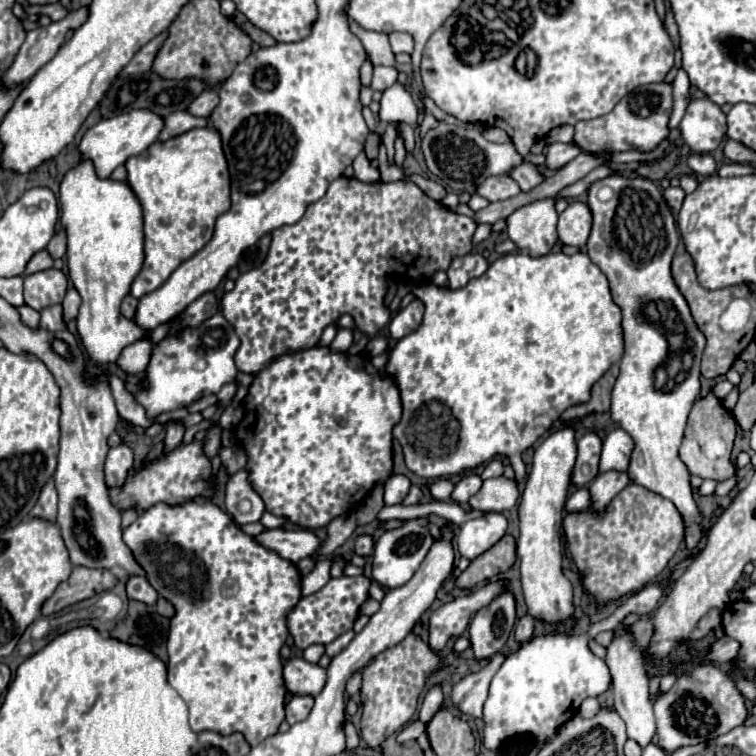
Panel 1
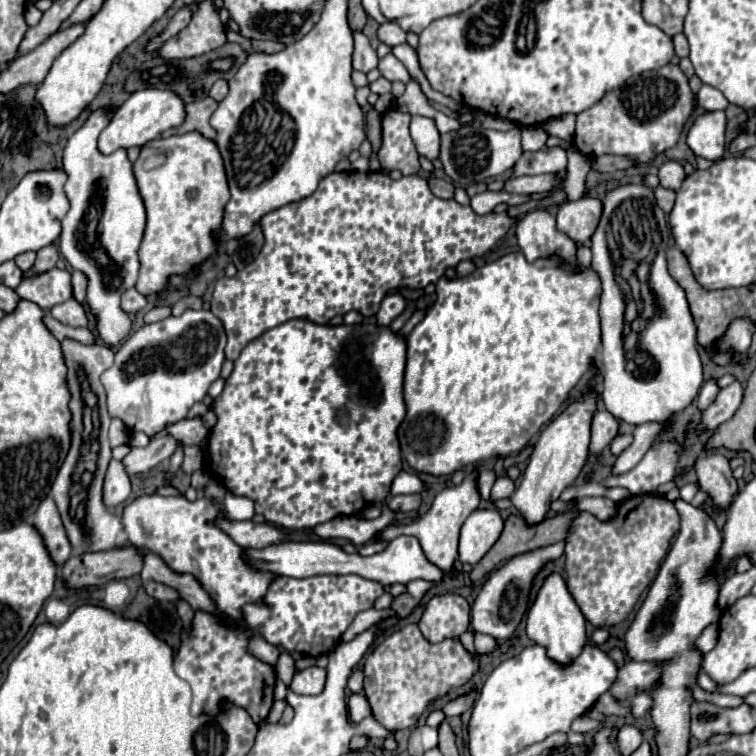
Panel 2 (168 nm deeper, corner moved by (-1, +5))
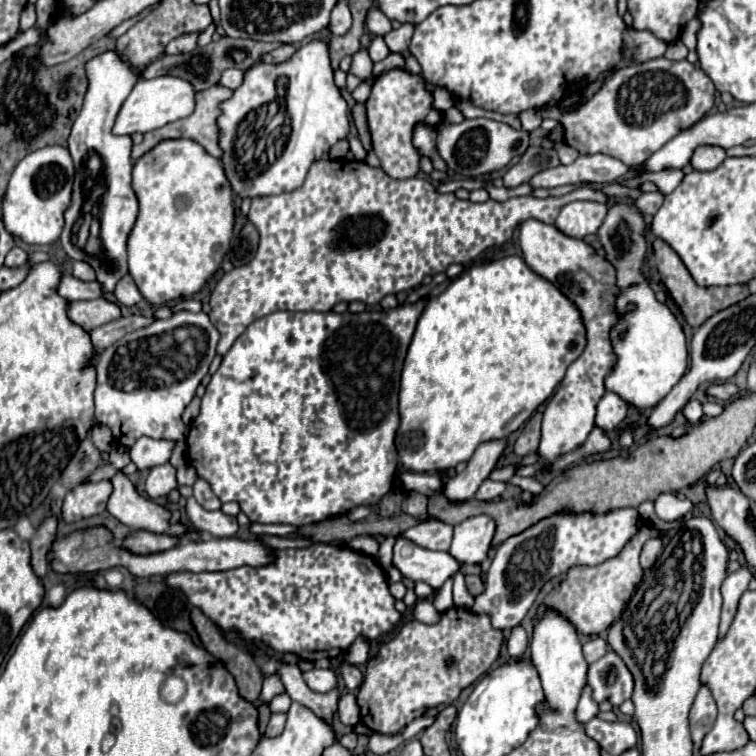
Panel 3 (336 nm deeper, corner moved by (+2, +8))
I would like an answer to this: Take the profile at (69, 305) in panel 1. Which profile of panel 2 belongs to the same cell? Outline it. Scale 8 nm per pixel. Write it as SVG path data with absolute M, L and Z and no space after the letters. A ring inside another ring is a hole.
M73 270L73 294L75 300L85 302L85 294L87 294L87 276L79 270Z

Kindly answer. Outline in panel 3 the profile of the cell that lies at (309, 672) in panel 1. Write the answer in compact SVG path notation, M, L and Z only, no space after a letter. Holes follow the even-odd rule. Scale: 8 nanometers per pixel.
M310 669L304 673L306 685L316 693L326 693L336 685L336 675L330 669Z

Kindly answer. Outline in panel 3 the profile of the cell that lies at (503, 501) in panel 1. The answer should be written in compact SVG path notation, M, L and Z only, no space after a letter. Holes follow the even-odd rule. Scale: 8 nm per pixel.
M486 479L486 481L480 485L480 489L478 489L478 493L476 493L476 499L480 499L480 501L494 501L494 499L498 499L498 497L502 495L504 489L506 489L506 483Z

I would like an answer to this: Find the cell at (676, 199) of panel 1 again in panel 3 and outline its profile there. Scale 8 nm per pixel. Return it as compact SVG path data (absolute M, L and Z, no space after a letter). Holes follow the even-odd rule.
M656 191L656 193L642 193L642 195L636 199L638 209L640 209L646 217L652 217L652 215L660 209L662 203L664 203L664 195L662 195L660 191Z

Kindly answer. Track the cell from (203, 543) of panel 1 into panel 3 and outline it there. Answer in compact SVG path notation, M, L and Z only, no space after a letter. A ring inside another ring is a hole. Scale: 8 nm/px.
M118 473L116 477L112 477L112 485L114 485L114 493L112 497L108 499L108 511L120 521L124 523L126 527L130 529L136 529L136 531L150 531L150 533L168 533L170 537L178 537L180 541L200 541L202 539L202 533L198 529L192 529L188 527L186 523L178 521L178 523L170 523L170 517L172 517L172 511L162 505L162 503L156 503L152 501L150 497L142 497L140 493L136 493L134 485L130 483L130 479L124 475L124 473Z

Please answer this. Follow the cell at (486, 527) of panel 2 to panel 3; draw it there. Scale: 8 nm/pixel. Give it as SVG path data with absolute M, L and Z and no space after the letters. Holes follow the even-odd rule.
M488 515L468 517L454 527L450 555L460 563L482 563L490 551L496 523Z

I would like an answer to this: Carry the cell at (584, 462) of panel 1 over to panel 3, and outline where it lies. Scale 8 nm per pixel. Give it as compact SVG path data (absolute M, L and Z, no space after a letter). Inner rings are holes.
M606 393L600 403L598 403L598 413L596 413L596 427L602 429L604 433L614 431L626 417L628 403L624 403L618 395Z

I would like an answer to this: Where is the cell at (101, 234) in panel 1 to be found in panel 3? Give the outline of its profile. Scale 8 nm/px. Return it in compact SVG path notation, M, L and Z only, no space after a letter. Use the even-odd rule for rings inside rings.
M108 51L92 61L86 63L86 75L88 75L88 91L84 97L84 105L80 115L76 117L70 137L68 137L68 151L74 159L74 187L72 187L72 203L64 211L64 231L60 237L60 243L66 251L66 255L74 261L86 261L96 271L96 281L102 287L102 293L114 293L116 283L128 275L128 253L126 253L126 241L130 231L134 229L136 215L138 215L138 199L132 191L132 139L128 135L118 137L112 135L114 119L120 111L120 105L130 95L132 87L136 85L136 75L130 71L130 67L118 59L116 53ZM90 211L92 217L98 217L100 221L100 243L104 249L102 257L90 257L86 251L82 251L76 243L76 231L78 221Z

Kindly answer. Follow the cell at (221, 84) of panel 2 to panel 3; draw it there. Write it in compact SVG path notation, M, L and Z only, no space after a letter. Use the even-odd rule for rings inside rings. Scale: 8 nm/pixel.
M226 69L218 81L218 85L228 87L228 89L236 89L242 83L242 71L240 69Z

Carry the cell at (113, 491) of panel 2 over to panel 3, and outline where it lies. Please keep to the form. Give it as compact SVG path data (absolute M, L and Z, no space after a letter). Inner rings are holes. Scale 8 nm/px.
M112 481L78 485L64 499L62 519L66 523L72 523L72 521L78 521L82 517L98 515L106 509L106 503L108 503L110 495L112 495Z

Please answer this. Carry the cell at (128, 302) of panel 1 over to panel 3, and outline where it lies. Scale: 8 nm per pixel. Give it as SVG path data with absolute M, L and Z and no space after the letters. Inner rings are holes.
M126 275L124 279L120 279L120 283L116 285L114 295L116 295L116 301L120 305L126 305L126 307L132 307L132 305L136 305L142 299L142 295L140 295L140 291L134 285L134 281L132 281L130 275Z

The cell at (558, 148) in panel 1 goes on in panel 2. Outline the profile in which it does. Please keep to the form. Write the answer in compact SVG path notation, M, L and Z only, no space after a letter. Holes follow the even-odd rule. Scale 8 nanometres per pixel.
M545 148L537 152L523 152L523 156L515 162L511 178L525 174L547 174L547 172L563 172L567 168L567 152L563 148Z

